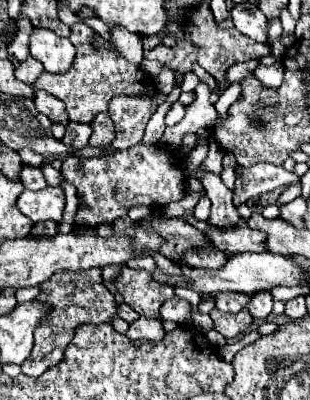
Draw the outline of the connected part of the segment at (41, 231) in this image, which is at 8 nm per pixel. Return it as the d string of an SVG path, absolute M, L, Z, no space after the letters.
M45 221L45 223L39 223L39 225L33 225L33 233L31 235L47 235L53 236L59 233L59 223L55 221Z

